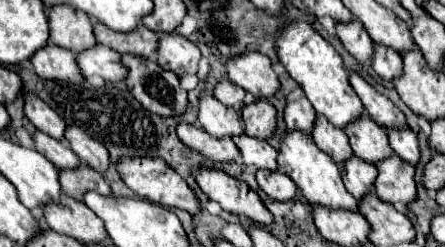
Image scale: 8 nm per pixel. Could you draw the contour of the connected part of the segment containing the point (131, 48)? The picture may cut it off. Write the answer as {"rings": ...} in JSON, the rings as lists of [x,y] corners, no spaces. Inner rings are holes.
{"rings":[[[95,24],[93,28],[97,42],[113,48],[119,54],[133,54],[143,58],[157,56],[159,36],[155,32],[149,32],[145,26],[139,26],[135,34],[115,34],[113,30],[107,30],[107,26],[99,26],[99,24]]]}

